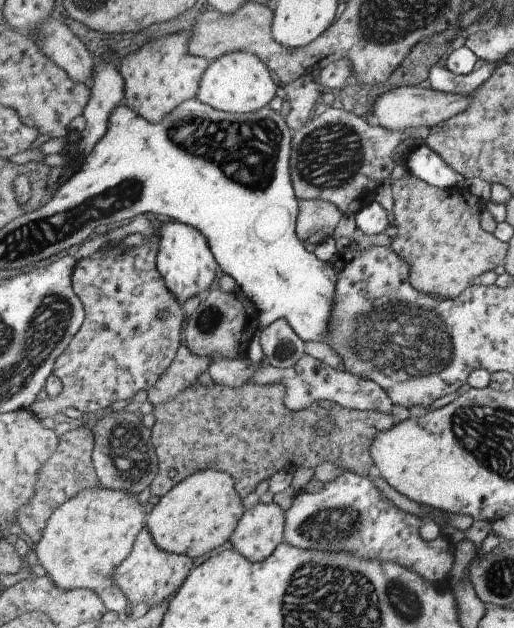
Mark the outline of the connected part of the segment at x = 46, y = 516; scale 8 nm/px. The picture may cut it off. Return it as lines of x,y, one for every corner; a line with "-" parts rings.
76,423
74,430
61,435
60,445
54,457
43,465
43,469
39,473
35,498
28,504
28,507
20,510
20,520
16,522
37,544
42,541
52,516
62,505
66,504
77,493
101,484
95,464
96,446
97,435
95,430
78,423

